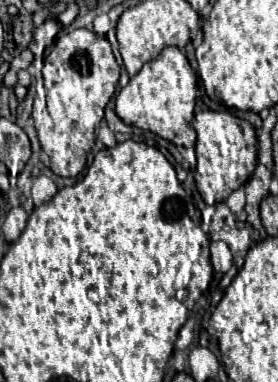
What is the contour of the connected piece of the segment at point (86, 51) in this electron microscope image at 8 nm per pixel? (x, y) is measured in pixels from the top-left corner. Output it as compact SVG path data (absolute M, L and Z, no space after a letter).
M87 28L57 38L55 52L44 59L44 64L42 76L31 76L35 93L43 92L35 98L32 109L37 136L42 150L51 158L53 174L63 178L77 176L85 168L87 154L95 144L95 126L103 118L103 108L115 94L119 64L115 62L107 38L97 36Z

